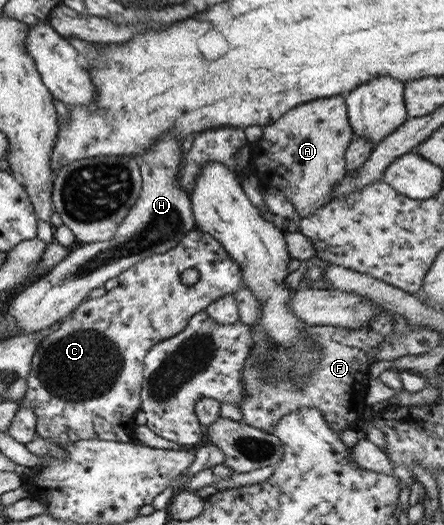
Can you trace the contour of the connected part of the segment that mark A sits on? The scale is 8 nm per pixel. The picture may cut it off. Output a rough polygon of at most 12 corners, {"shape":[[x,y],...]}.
{"shape":[[344,96],[261,127],[260,188],[299,217],[331,200],[354,137]]}

